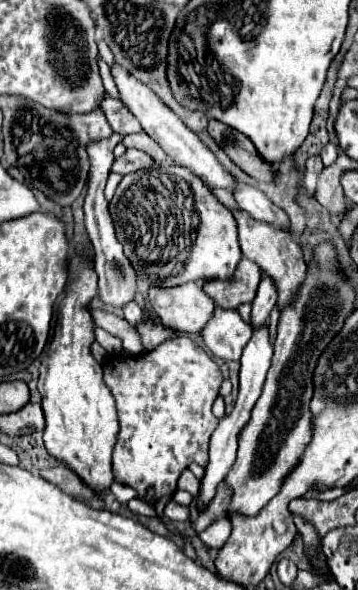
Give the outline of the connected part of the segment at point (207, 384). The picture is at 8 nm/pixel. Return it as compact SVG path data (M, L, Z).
M174 338L152 352L140 356L118 356L110 354L102 364L104 382L112 390L118 406L120 434L114 448L114 476L116 482L130 486L140 498L146 496L148 488L154 488L156 498L170 496L176 492L176 482L184 468L192 462L206 466L208 462L208 442L218 426L218 418L212 414L212 404L218 398L218 388L222 384L222 372L218 364L204 352L202 346L194 344L190 338Z

